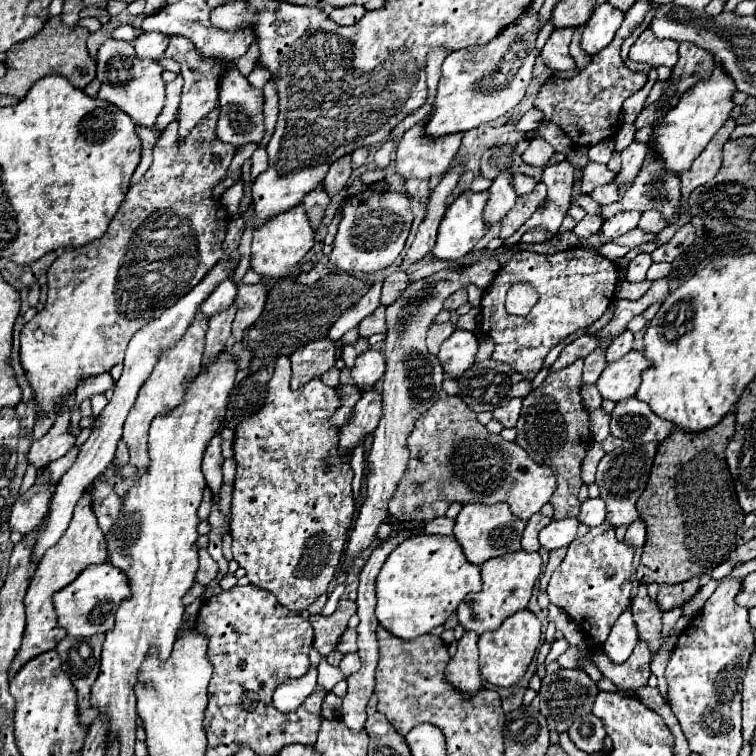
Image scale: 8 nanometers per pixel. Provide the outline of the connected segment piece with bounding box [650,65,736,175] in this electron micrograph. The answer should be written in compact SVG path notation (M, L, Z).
M716 65L708 81L696 83L690 91L686 91L680 97L680 103L672 111L666 113L664 123L654 131L650 141L652 141L652 149L656 151L656 155L664 161L664 169L668 173L680 175L692 167L694 159L704 151L710 139L718 133L718 129L730 117L730 111L734 107L730 99L732 91L736 91L734 81L720 69L720 65Z

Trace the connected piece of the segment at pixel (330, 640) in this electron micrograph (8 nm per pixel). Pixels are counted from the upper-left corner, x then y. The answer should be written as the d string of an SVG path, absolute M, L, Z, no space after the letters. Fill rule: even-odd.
M340 599L338 609L334 615L310 615L310 625L314 627L314 647L320 651L320 655L328 655L336 649L340 635L344 633L348 619L356 613L356 603L350 599Z

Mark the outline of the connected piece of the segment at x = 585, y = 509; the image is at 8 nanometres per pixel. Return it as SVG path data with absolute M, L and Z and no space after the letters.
M598 497L598 499L588 499L582 507L580 507L580 515L578 519L582 523L586 523L588 527L596 527L602 525L606 517L606 503Z

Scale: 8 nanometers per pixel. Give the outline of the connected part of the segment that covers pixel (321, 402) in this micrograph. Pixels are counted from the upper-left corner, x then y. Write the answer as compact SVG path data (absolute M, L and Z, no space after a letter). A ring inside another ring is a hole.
M280 357L276 361L276 371L268 383L268 397L264 407L254 415L248 417L246 421L240 421L236 425L236 435L234 435L234 461L236 461L236 483L234 483L234 495L232 495L232 521L230 521L230 533L232 533L232 553L234 559L240 563L240 567L244 567L248 571L248 579L252 585L258 585L262 589L268 589L270 593L274 593L278 597L280 603L284 603L284 607L288 607L290 611L302 613L304 609L308 609L320 595L326 593L328 583L332 581L342 551L344 551L344 543L346 543L346 535L348 535L348 527L352 525L352 517L354 517L354 497L352 497L352 477L354 471L350 467L350 453L340 453L338 451L338 433L340 427L334 427L330 423L334 411L342 405L340 397L336 393L336 389L324 385L320 379L312 379L308 385L292 391L290 389L290 379L292 379L292 369L290 369L290 361L288 357ZM328 459L332 463L330 471L324 471L322 461Z

